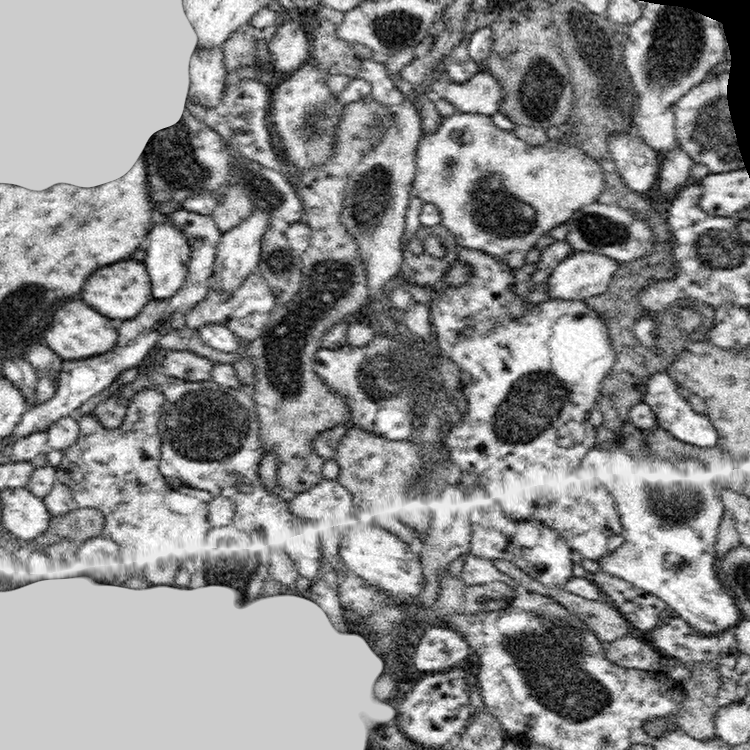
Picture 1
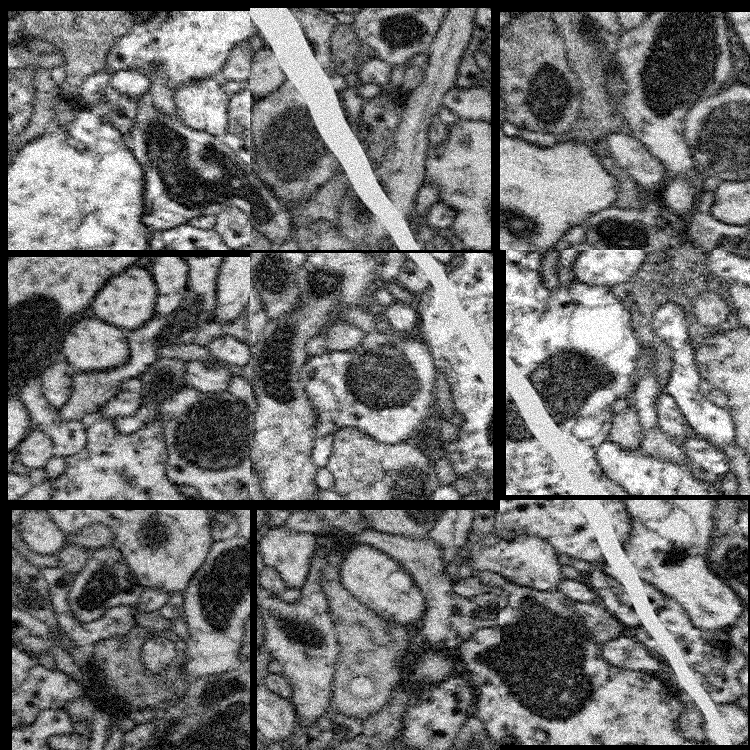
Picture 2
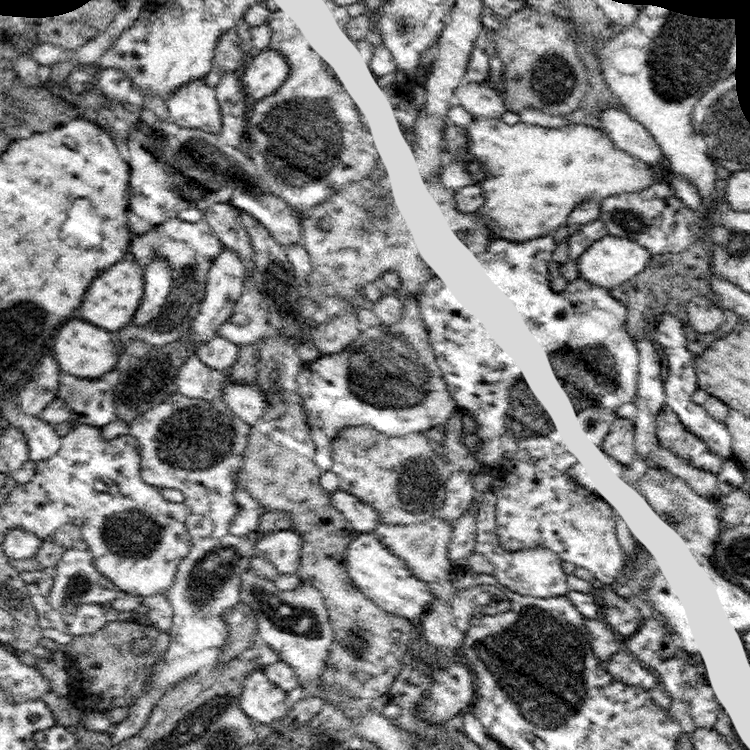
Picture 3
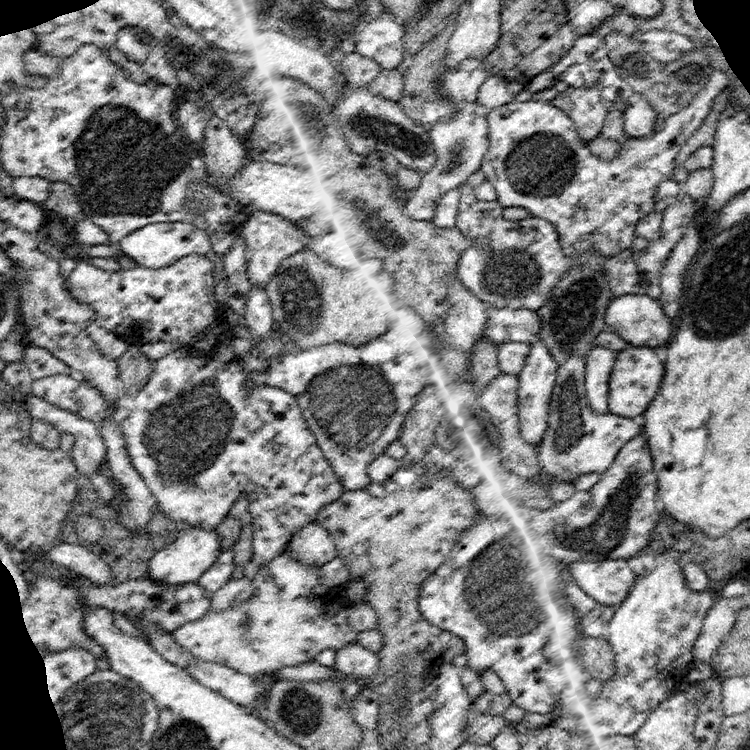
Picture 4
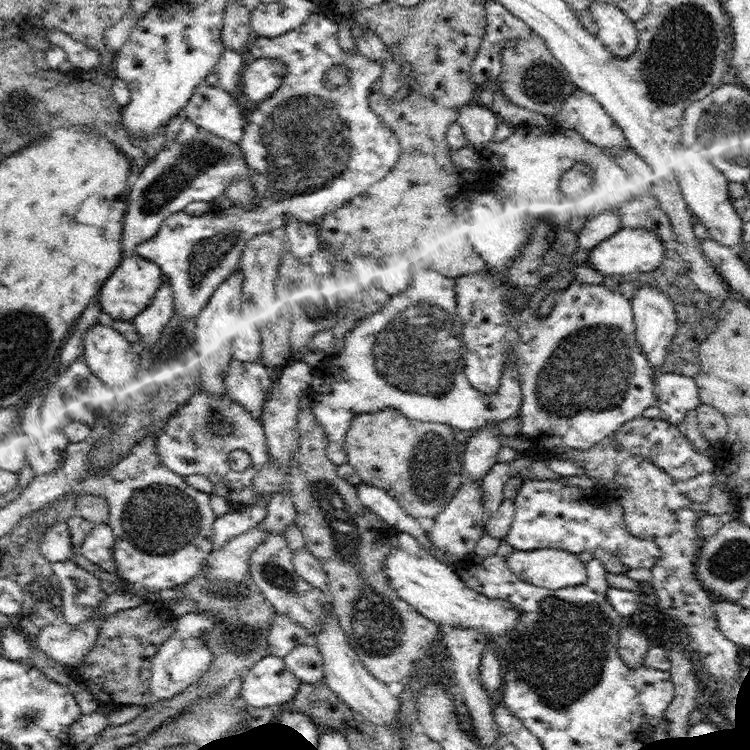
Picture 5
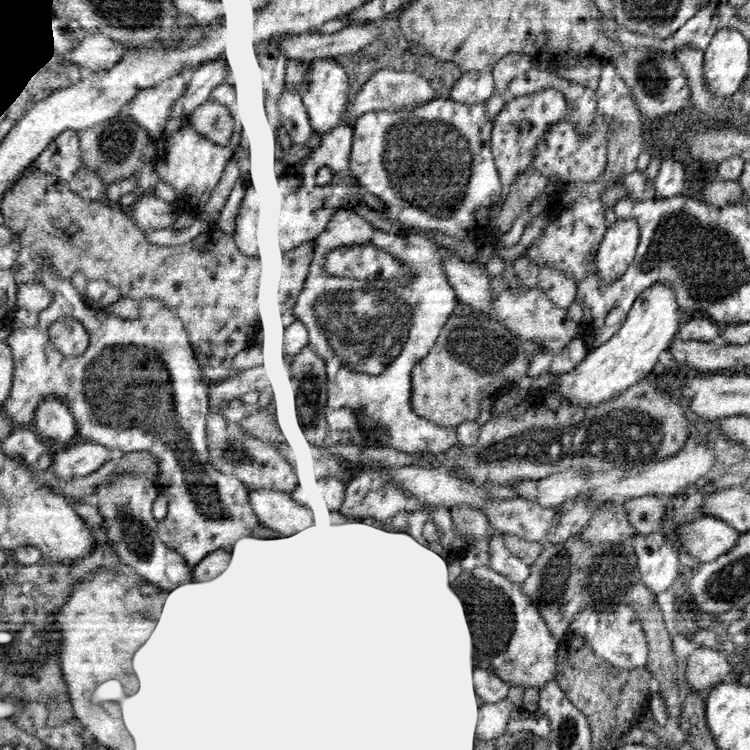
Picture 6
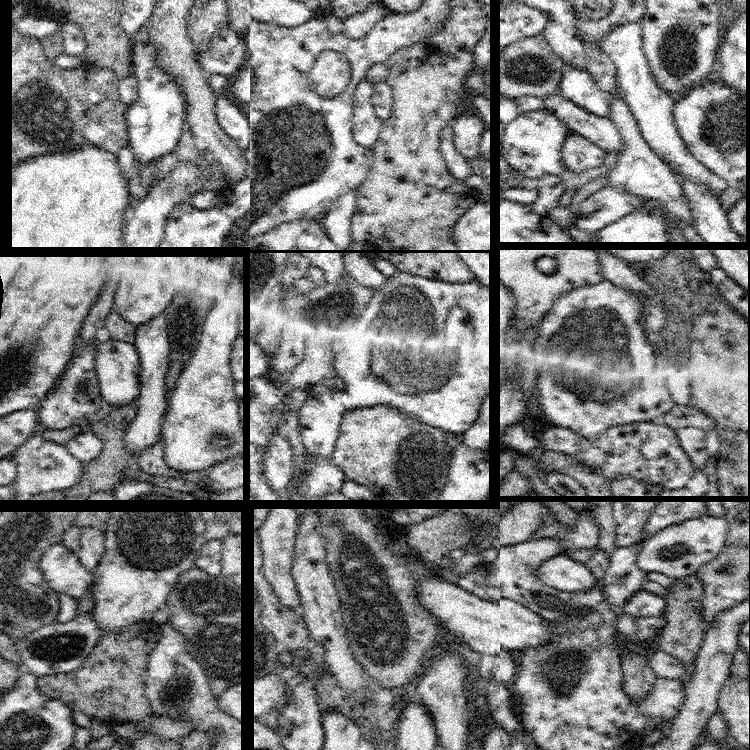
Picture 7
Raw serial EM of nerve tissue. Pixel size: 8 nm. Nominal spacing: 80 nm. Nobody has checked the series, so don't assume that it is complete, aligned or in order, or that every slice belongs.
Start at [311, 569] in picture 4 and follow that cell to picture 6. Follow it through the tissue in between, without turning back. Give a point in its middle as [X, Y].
[187, 160]

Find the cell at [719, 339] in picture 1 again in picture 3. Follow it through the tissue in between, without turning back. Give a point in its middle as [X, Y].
[745, 305]

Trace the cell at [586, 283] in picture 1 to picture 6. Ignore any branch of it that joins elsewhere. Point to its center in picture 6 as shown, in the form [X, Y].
[325, 91]

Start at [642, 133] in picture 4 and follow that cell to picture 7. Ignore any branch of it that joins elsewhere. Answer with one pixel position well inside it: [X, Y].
[64, 572]

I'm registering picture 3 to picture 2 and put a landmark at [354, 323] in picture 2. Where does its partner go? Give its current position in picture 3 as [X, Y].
[353, 326]

